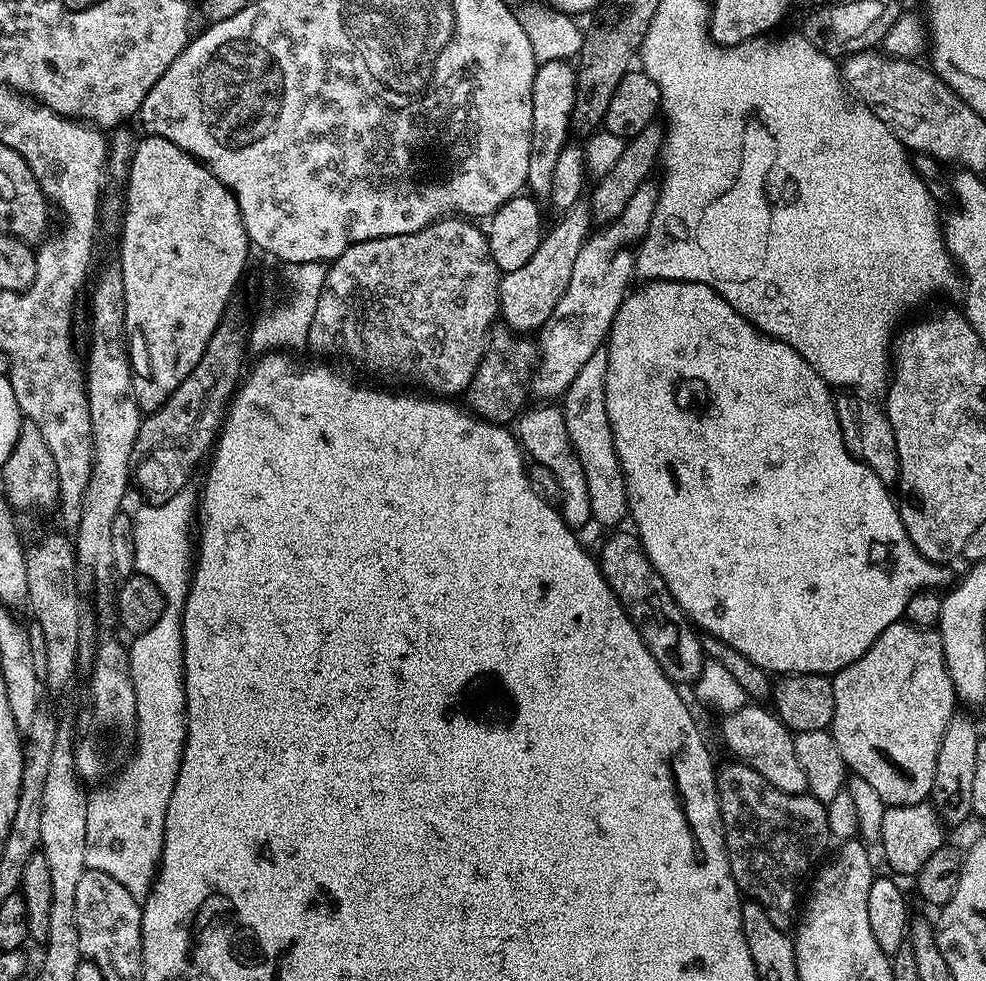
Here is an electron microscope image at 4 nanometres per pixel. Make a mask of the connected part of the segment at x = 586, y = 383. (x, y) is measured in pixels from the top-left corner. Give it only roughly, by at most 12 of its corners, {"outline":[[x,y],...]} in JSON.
{"outline":[[601,346],[562,397],[595,523],[629,519]]}

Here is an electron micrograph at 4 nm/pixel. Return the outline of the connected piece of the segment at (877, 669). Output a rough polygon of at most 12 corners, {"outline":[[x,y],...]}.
{"outline":[[939,631],[831,677],[830,731],[885,805],[925,803],[957,711]]}

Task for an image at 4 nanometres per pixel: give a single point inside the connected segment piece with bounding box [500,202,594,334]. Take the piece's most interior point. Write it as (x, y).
(528, 295)

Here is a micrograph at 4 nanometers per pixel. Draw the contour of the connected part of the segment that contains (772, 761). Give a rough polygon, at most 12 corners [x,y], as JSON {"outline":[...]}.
{"outline":[[764,706],[723,717],[724,742],[786,794],[808,792],[794,736]]}

